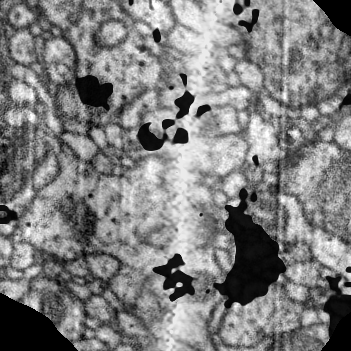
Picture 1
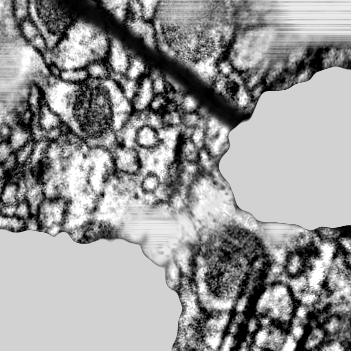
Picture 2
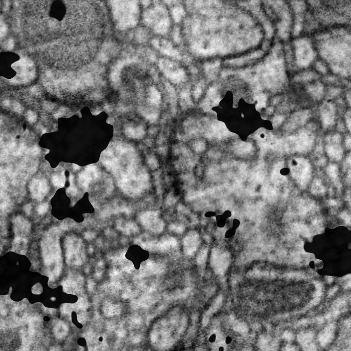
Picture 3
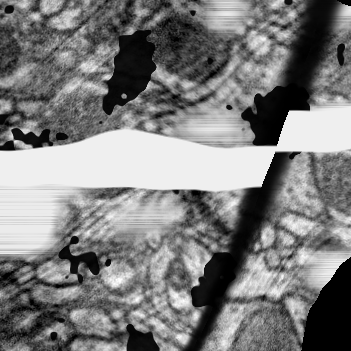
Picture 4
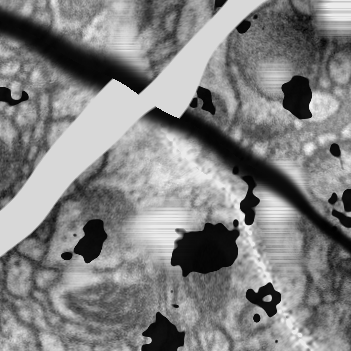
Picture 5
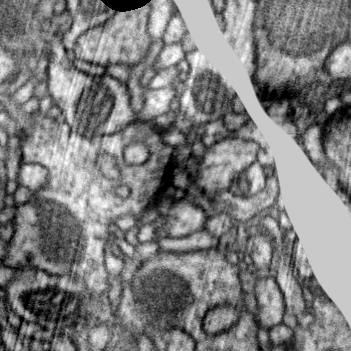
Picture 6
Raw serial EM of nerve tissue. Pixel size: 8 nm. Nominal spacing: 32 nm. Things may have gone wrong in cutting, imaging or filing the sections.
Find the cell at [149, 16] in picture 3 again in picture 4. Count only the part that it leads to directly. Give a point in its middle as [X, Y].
[282, 238]

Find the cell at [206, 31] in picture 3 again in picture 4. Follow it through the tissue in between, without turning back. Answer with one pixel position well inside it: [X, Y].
[290, 186]

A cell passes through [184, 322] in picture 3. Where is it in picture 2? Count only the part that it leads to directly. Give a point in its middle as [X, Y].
[274, 300]

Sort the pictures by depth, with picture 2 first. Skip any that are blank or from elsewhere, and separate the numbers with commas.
2, 4, 6, 5, 1, 3

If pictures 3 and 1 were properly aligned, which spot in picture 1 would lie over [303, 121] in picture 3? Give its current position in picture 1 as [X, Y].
[139, 299]

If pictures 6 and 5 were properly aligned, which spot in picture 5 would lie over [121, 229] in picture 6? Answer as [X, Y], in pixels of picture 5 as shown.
[178, 197]

